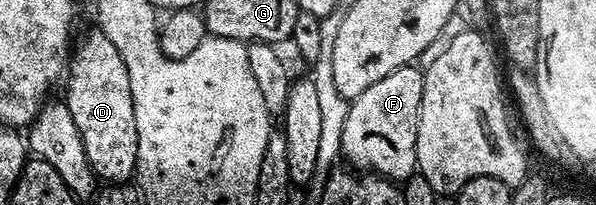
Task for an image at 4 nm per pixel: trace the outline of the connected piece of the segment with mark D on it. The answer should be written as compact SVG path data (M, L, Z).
M99 27L92 30L75 42L66 65L66 81L68 90L62 97L63 104L70 107L70 115L74 115L74 123L78 126L78 135L82 135L82 147L86 147L86 159L92 164L92 171L104 183L124 183L136 172L138 159L138 127L134 123L134 99L130 91L130 75L126 71L126 63L122 63L122 55L118 55L118 47L106 39Z

